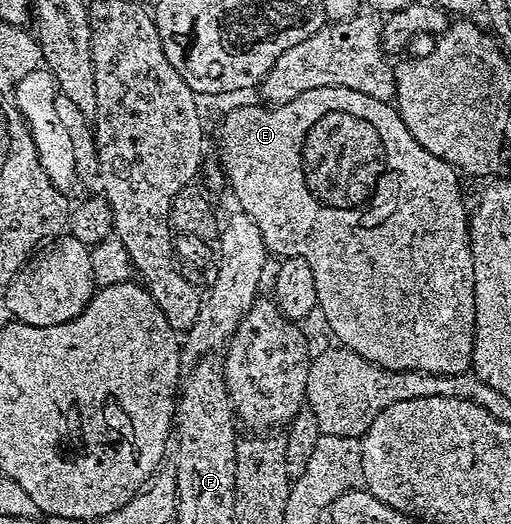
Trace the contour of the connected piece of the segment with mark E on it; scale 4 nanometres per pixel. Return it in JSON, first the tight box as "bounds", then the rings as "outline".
{"bounds":[219,88,475,376],"outline":[[[318,88],[317,90],[305,90],[305,94],[301,94],[297,98],[293,98],[284,104],[274,106],[264,106],[259,104],[247,104],[244,108],[235,108],[223,120],[223,133],[219,136],[219,152],[223,155],[223,168],[227,171],[227,178],[231,182],[231,188],[235,191],[235,200],[240,209],[249,214],[255,222],[257,228],[261,230],[261,236],[265,242],[268,253],[274,254],[276,257],[284,256],[303,256],[305,262],[309,262],[309,266],[313,266],[313,278],[317,282],[317,298],[319,299],[319,308],[323,316],[327,319],[327,324],[331,327],[331,332],[336,336],[338,343],[342,347],[353,350],[357,354],[361,354],[361,358],[365,358],[369,362],[373,362],[382,368],[388,368],[394,372],[433,372],[436,376],[456,376],[462,372],[468,371],[472,367],[471,359],[475,353],[475,291],[473,290],[473,250],[471,249],[471,229],[469,227],[469,204],[463,201],[463,188],[459,185],[461,179],[460,173],[452,164],[445,162],[441,158],[437,158],[433,154],[429,154],[429,150],[425,150],[417,142],[417,138],[413,138],[413,134],[409,134],[409,130],[405,126],[405,122],[399,116],[398,107],[392,106],[386,100],[378,100],[377,98],[369,98],[365,94],[361,94],[357,90],[349,90],[348,88]]]}

